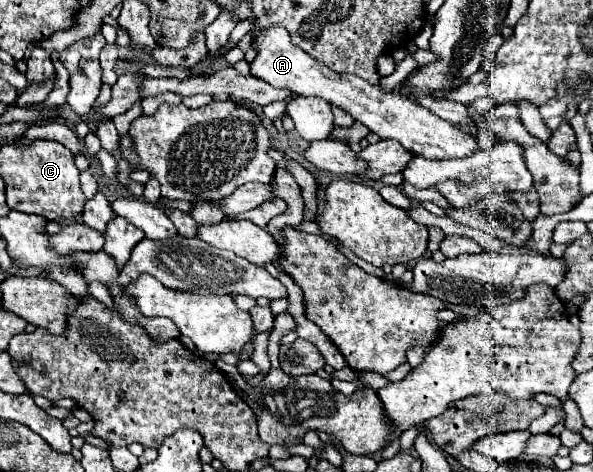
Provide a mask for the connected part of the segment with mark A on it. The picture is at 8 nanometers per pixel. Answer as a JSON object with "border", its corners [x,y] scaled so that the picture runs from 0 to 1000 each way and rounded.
{"border":[[[454,59],[444,72],[427,64],[427,81],[433,85],[433,123],[423,131],[423,157],[454,174],[464,186],[484,186],[501,203],[538,203],[585,242],[592,242],[602,258],[616,263],[626,280],[642,292],[669,297],[680,314],[696,318],[700,326],[727,339],[757,339],[757,335],[784,335],[804,318],[804,292],[781,284],[754,254],[740,246],[727,246],[717,229],[710,229],[700,212],[686,203],[673,203],[666,195],[646,195],[639,182],[619,178],[605,161],[595,157],[568,157],[538,127],[514,114],[508,102],[494,97],[487,72],[477,59]]]}

